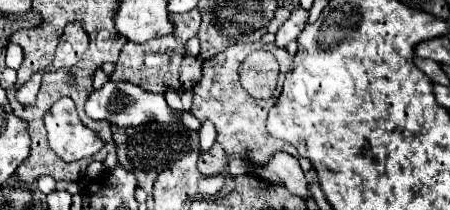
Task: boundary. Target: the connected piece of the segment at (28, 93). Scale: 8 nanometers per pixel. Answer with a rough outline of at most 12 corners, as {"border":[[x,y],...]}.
{"border":[[33,75],[19,91],[17,99],[33,105],[41,77]]}

